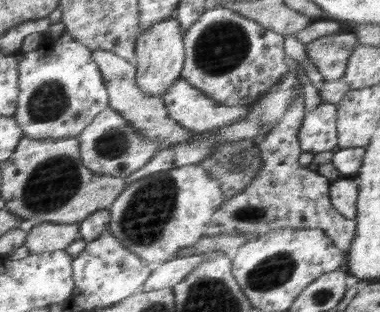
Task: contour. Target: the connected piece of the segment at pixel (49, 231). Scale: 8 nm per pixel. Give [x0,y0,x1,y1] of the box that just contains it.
[24,222,80,253]

